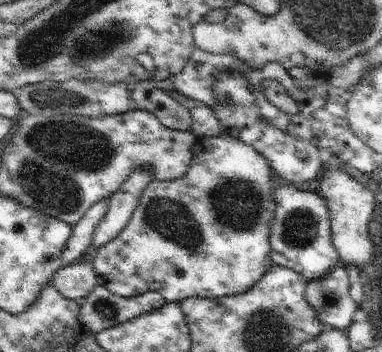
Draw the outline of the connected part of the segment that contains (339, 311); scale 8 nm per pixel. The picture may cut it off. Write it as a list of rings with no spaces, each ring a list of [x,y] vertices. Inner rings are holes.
[[[338,265],[328,275],[307,282],[305,299],[317,313],[317,318],[330,327],[345,330],[358,308],[348,289],[348,272]]]

